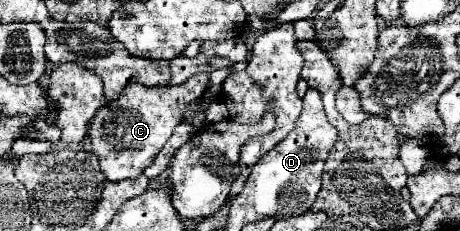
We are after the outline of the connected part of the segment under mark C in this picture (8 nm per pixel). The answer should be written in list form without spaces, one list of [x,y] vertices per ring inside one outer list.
[[[187,82],[163,90],[129,84],[119,100],[107,102],[103,108],[99,108],[99,112],[91,120],[89,142],[107,180],[117,182],[125,178],[137,178],[155,160],[159,150],[173,134],[173,128],[183,120],[187,104],[191,104],[191,100],[197,100],[195,90],[187,92],[187,88]]]

